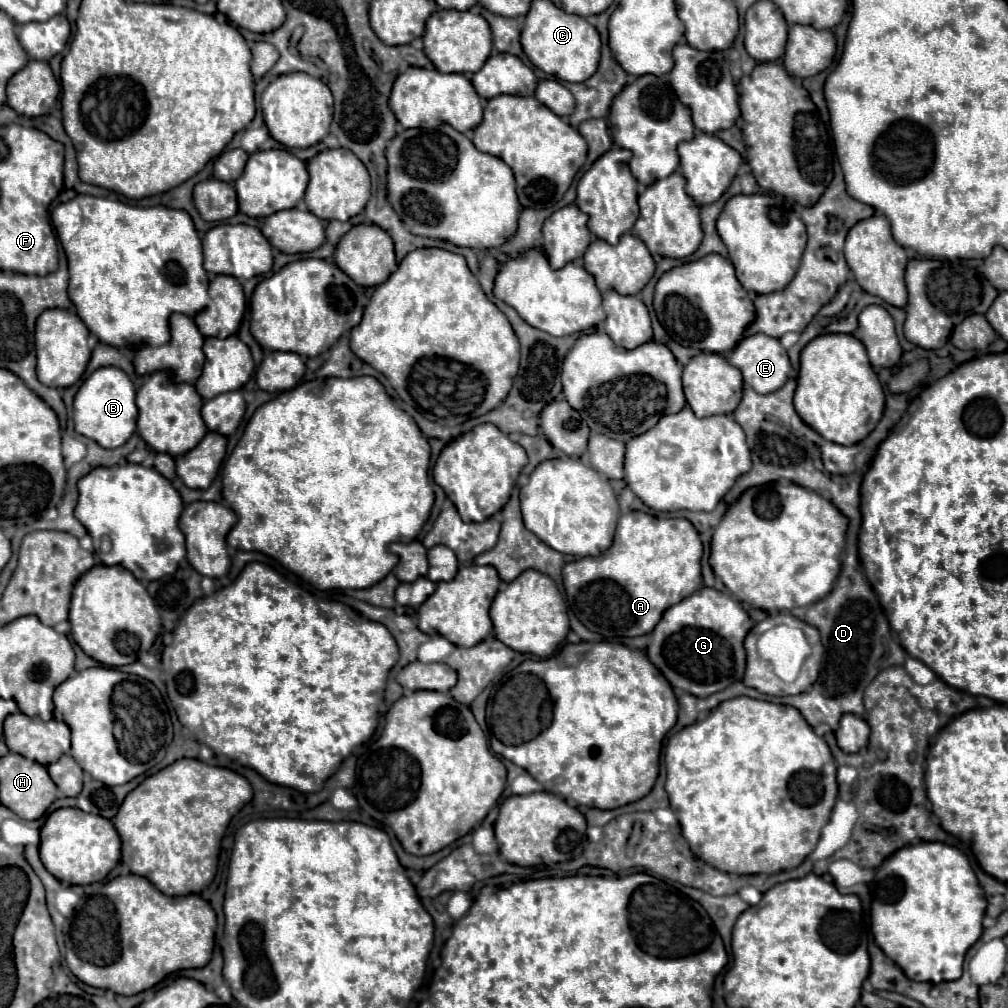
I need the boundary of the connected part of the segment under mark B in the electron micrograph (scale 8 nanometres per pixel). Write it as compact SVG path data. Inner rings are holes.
M115 366L97 368L75 394L73 402L73 420L75 432L95 440L101 448L119 448L123 446L137 426L137 404L135 404L135 386L133 380Z

